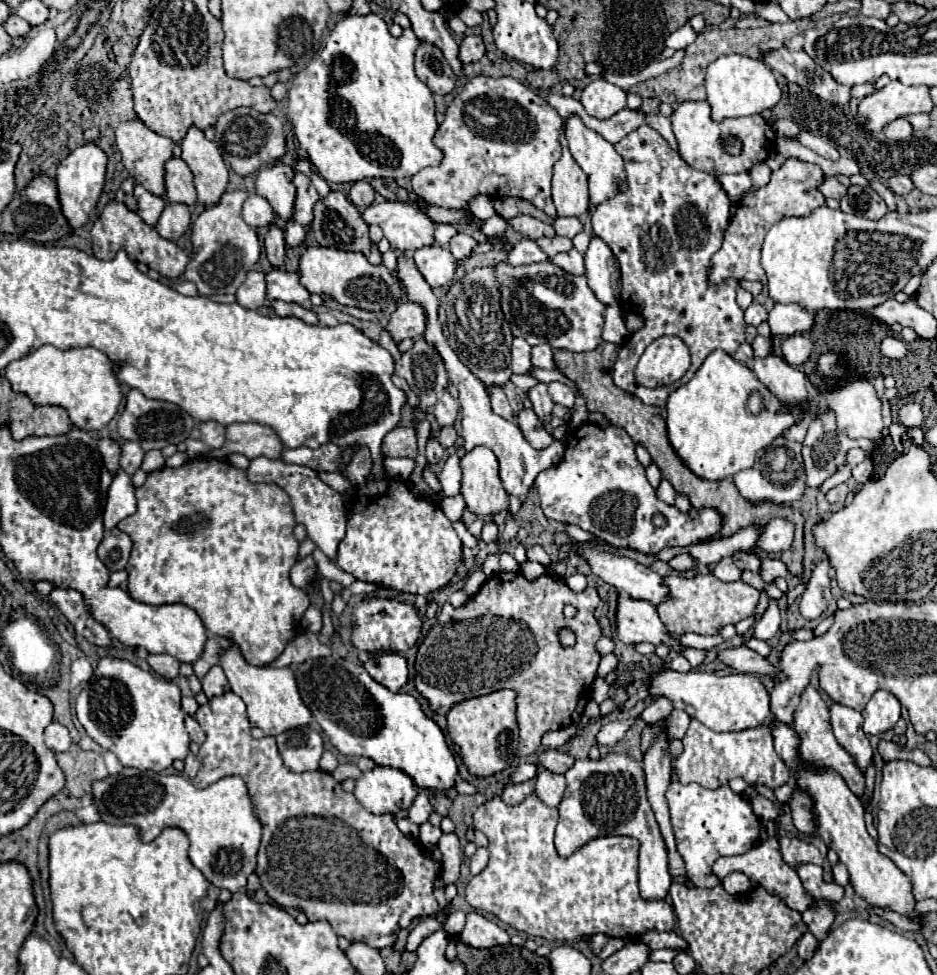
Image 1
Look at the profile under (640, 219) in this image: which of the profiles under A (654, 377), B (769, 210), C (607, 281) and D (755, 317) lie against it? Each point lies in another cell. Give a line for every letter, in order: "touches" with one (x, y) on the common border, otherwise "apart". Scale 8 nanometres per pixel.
A: touches (645, 349)
B: touches (713, 254)
C: touches (617, 263)
D: touches (744, 318)

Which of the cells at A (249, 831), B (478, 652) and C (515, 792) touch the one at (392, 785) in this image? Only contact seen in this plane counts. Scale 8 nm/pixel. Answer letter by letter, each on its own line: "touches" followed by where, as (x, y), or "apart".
A: apart
B: apart
C: apart

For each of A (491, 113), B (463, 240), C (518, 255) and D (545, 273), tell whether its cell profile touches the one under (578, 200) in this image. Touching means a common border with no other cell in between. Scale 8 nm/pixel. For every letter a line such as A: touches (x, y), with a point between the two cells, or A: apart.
A: touches (558, 160)
B: apart
C: apart
D: apart

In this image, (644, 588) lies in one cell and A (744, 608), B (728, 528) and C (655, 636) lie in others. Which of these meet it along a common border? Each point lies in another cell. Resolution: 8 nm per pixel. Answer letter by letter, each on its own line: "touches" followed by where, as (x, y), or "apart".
A: touches (667, 591)
B: apart
C: touches (638, 598)

